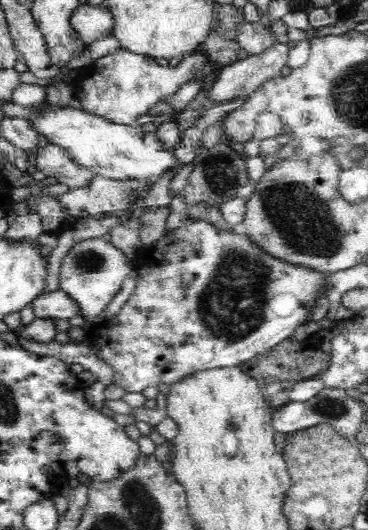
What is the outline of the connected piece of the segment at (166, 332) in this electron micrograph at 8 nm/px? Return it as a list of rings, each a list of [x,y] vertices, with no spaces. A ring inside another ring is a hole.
[[[189,215],[178,225],[178,228],[170,228],[166,234],[162,234],[152,244],[150,250],[144,250],[142,254],[134,256],[133,268],[138,272],[136,290],[132,292],[120,313],[110,321],[103,321],[102,325],[97,324],[86,331],[84,342],[92,345],[97,358],[101,358],[113,371],[115,383],[118,383],[127,392],[142,392],[148,387],[155,387],[159,383],[167,385],[178,385],[195,374],[203,373],[204,370],[235,369],[242,366],[246,361],[252,360],[256,354],[262,354],[280,345],[284,338],[290,338],[297,326],[308,321],[308,315],[313,313],[318,298],[323,296],[327,290],[327,275],[315,267],[302,263],[290,263],[275,255],[263,250],[258,243],[253,242],[243,231],[218,229],[204,219],[190,219]]]

